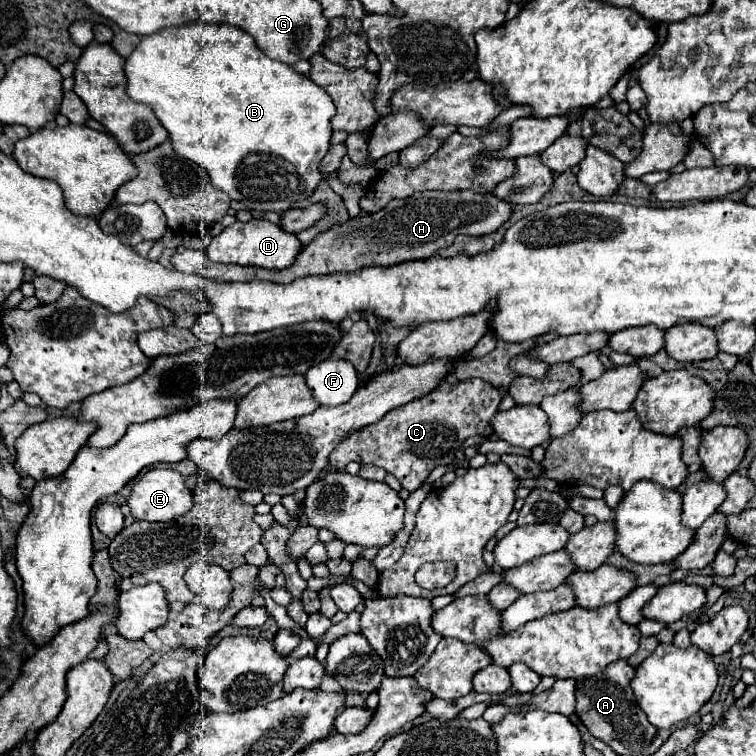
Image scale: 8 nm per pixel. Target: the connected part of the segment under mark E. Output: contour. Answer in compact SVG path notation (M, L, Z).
M155 467L147 471L135 485L127 499L127 505L131 509L131 515L137 521L171 521L181 515L185 515L193 507L193 493L185 487L183 475L179 475L173 469Z

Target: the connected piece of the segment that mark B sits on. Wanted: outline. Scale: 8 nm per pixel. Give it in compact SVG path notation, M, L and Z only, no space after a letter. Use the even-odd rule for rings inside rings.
M197 23L191 27L165 27L161 31L157 31L155 35L147 35L141 39L141 43L135 47L135 51L129 55L127 63L125 63L125 75L127 75L127 93L133 101L139 103L147 103L153 107L157 119L161 121L161 125L169 131L171 135L171 143L175 153L179 153L185 159L191 159L195 163L199 163L201 167L207 169L213 185L221 191L225 191L231 199L241 201L249 211L287 211L293 207L293 203L297 201L305 201L313 195L315 187L319 185L319 181L323 179L321 171L319 171L319 161L325 157L329 145L331 145L331 117L335 115L335 105L331 101L331 97L319 87L315 85L309 77L299 75L293 67L279 63L275 59L269 59L253 41L253 37L249 33L245 33L243 29L235 27L235 25L213 25L213 23Z

